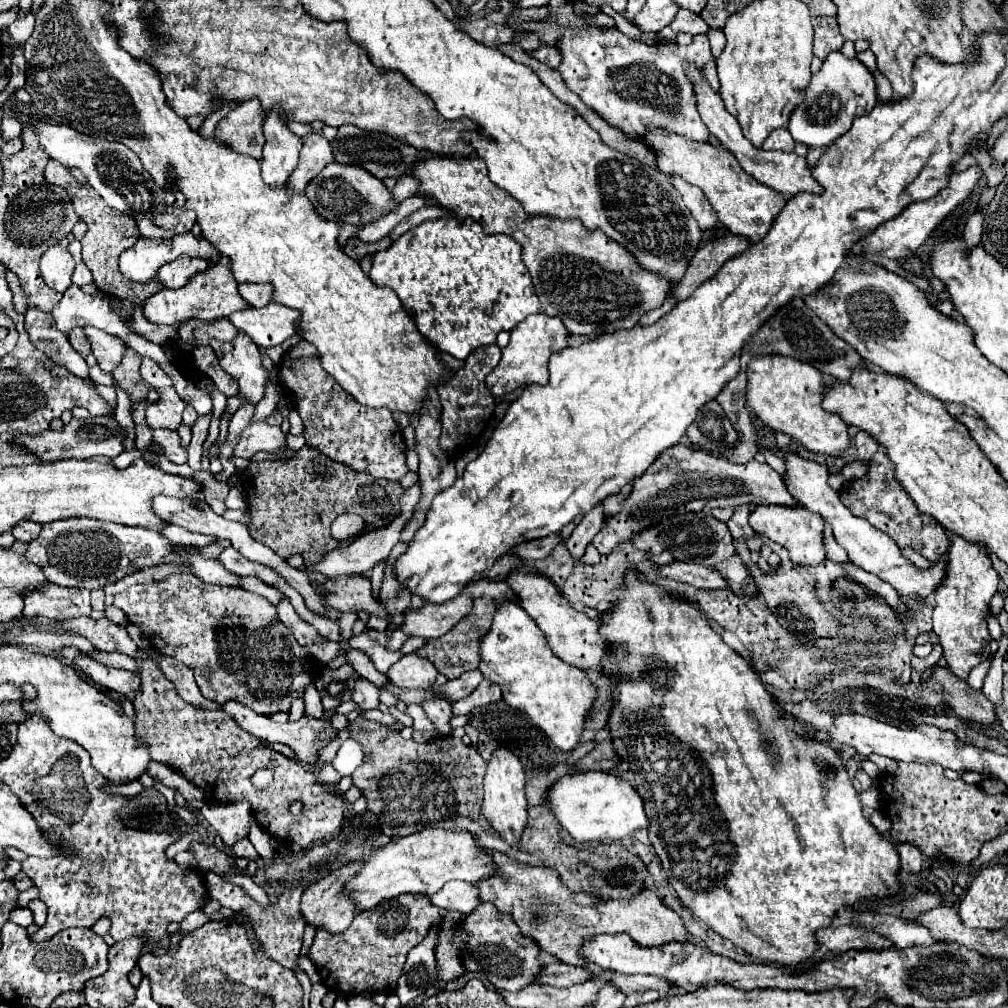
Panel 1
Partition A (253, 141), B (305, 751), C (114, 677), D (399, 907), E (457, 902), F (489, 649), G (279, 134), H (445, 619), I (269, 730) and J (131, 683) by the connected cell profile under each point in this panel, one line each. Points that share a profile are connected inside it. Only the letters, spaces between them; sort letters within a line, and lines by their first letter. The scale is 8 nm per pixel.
A
B I
C J
D
E
F
G
H

